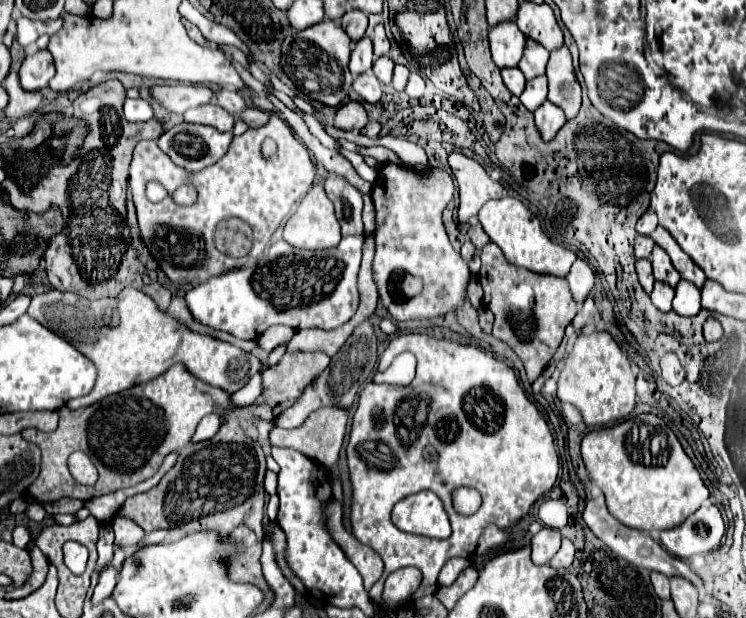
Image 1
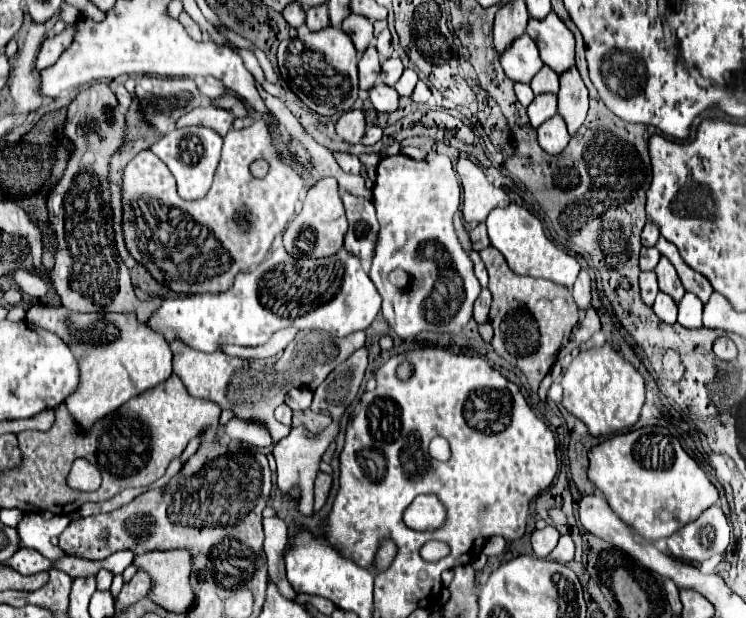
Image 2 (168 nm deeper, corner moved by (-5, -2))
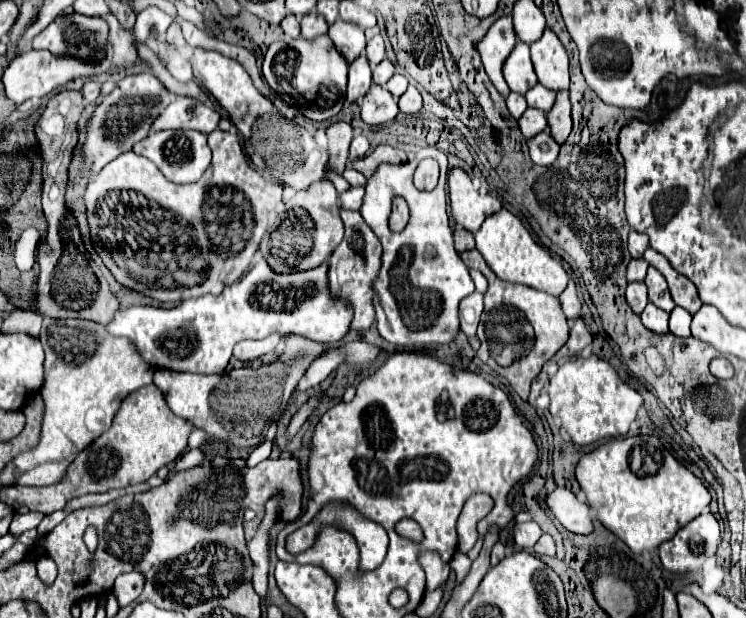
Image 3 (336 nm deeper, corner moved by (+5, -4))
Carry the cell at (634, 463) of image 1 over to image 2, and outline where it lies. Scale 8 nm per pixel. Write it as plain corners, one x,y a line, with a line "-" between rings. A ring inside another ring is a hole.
642,427
590,449
588,479
604,493
612,511
644,541
670,537
718,503
718,489
664,427

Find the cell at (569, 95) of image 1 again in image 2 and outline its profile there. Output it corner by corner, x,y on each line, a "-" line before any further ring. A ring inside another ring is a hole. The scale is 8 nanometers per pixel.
568,69
560,77
558,91
558,113
566,121
568,133
574,135
586,119
588,113
588,89
578,73
578,69

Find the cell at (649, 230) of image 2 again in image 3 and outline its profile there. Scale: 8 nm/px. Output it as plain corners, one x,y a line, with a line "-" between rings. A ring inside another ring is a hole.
630,231
630,237
628,237
628,251
630,251
630,255
632,257
642,257
642,253
646,249
648,249
648,235

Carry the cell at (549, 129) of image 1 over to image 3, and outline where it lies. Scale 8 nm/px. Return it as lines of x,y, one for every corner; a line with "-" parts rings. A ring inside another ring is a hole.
542,131
540,135
528,139
528,147
530,147
530,157
536,165
552,165
560,149
560,145
552,139
548,131

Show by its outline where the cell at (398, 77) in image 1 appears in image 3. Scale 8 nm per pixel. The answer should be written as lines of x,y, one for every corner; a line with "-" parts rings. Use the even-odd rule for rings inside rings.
396,73
390,81
388,81
388,91
392,93
392,97
394,99
398,99
404,91
406,91
406,87
408,87
408,81
406,81
406,77
404,75
400,75
400,73

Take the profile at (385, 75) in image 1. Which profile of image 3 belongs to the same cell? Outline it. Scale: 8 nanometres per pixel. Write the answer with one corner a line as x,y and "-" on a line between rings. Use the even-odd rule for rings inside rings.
390,59
380,61
372,71
372,81
376,85
384,86
389,79
394,75
395,67

